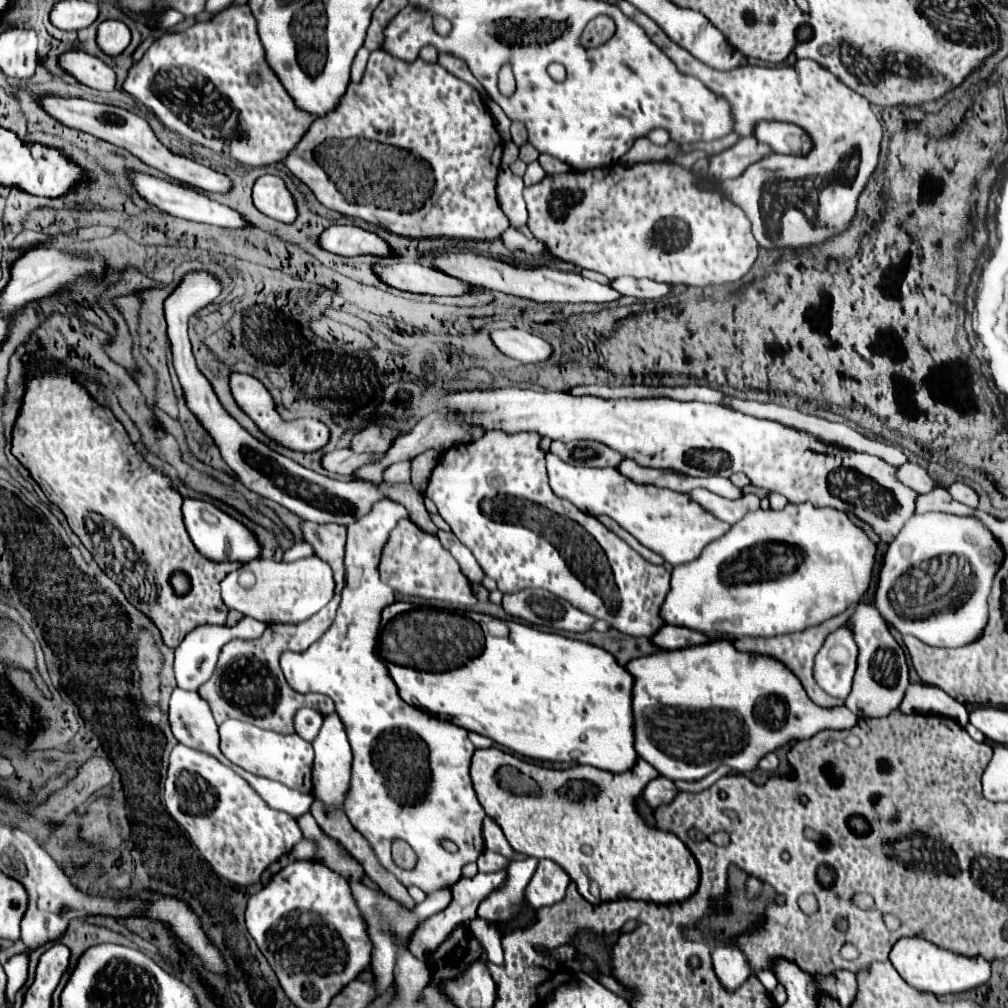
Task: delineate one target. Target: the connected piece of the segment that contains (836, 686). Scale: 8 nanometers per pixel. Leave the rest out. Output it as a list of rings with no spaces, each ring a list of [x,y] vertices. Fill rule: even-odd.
[[[850,621],[830,633],[816,655],[814,679],[832,697],[846,699],[857,667],[858,647],[852,639]]]

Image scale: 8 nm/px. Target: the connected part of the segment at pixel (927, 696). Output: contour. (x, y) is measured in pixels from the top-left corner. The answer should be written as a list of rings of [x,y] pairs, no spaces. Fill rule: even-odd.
[[[910,685],[906,689],[900,711],[902,713],[944,715],[944,717],[950,717],[950,719],[958,721],[958,725],[962,725],[962,727],[968,723],[968,711],[962,703],[952,699],[942,689],[928,687],[928,685]]]

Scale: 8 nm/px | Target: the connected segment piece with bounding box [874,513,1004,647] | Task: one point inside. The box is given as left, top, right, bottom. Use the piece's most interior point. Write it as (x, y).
(924, 536)

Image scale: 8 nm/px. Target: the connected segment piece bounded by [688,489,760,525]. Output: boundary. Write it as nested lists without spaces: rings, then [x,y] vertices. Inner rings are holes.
[[[694,489],[688,493],[688,497],[690,497],[690,501],[702,505],[702,509],[706,509],[708,513],[714,513],[714,517],[718,517],[720,521],[726,521],[728,525],[734,525],[746,513],[756,511],[760,507],[760,499],[756,495],[742,495],[740,499],[730,501],[720,495],[714,495],[706,489]]]

